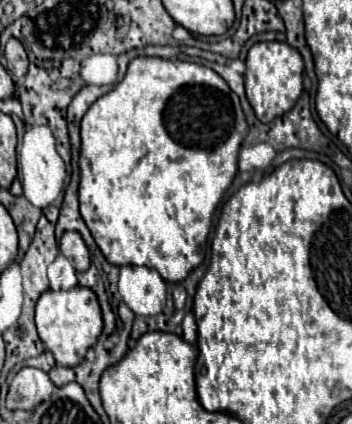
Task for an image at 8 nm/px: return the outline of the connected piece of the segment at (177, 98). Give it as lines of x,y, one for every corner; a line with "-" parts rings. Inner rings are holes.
136,56
130,64
128,70
122,78
122,82
116,84
114,90
98,98
88,112
84,114
80,122
80,186
78,186
78,198
80,198
80,214
92,232
92,238
96,240
98,248
106,256
106,260
114,266
146,266
158,270
158,274
166,282
182,282
202,260
206,254
206,244
208,244
208,232
212,226
212,214
216,206
220,204
224,192
230,188
236,170
238,170
238,150
242,140
248,134
248,124
244,118
244,112
240,108
238,96
230,90
230,86
210,68
196,64
196,62
174,62
174,60
164,60
164,58
152,58
152,56

